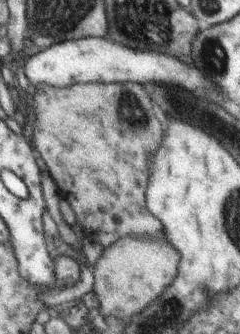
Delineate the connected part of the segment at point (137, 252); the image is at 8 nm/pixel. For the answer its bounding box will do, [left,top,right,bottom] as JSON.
[92,233,180,318]

